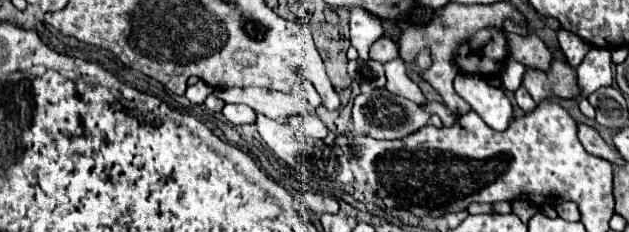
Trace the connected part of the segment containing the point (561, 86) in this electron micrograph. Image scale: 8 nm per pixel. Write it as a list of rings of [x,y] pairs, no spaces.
[[[556,53],[556,59],[552,61],[552,67],[548,71],[530,69],[524,71],[524,83],[522,87],[532,95],[536,103],[540,103],[544,97],[550,95],[550,91],[558,97],[578,97],[578,85],[576,85],[576,71],[570,67],[560,53]]]

